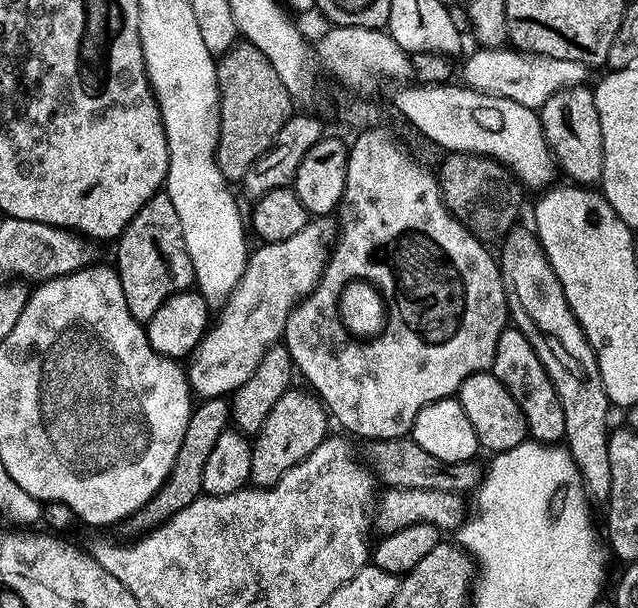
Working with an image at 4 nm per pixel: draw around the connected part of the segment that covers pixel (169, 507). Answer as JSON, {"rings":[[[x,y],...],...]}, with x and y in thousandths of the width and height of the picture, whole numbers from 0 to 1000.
{"rings":[[[353,653],[318,656],[310,666],[298,679],[295,704],[290,706],[288,724],[284,725],[270,776],[232,829],[196,854],[194,867],[197,865],[199,875],[204,877],[199,880],[221,882],[230,872],[240,872],[271,845],[282,842],[285,832],[301,829],[301,822],[315,817],[320,762],[326,757],[345,711],[359,702],[362,686],[359,660]]]}

